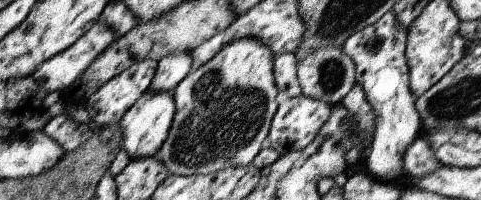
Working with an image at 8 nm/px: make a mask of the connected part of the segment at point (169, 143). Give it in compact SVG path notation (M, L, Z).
M240 38L236 41L226 44L210 61L197 67L193 72L188 73L184 79L172 91L173 102L175 105L174 115L166 134L166 139L162 142L160 149L156 153L156 157L160 163L167 169L168 174L189 176L194 174L209 174L216 170L223 170L231 167L244 167L251 163L254 156L260 151L260 142L267 137L269 125L273 118L274 112L278 107L275 100L277 89L273 80L272 71L273 53L269 47L262 45L257 39L254 38Z

